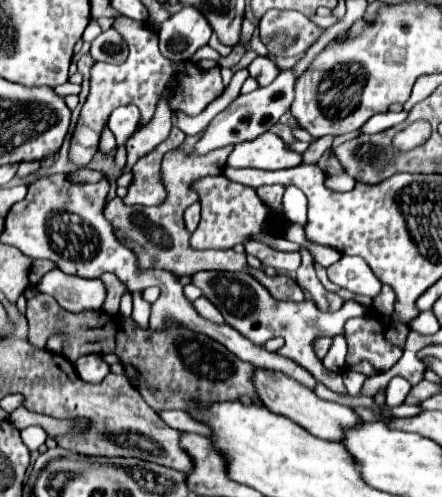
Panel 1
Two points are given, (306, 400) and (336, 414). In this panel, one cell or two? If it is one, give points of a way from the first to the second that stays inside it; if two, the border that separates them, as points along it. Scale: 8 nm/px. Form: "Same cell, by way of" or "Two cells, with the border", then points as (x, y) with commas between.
Same cell, by way of (321, 407)

